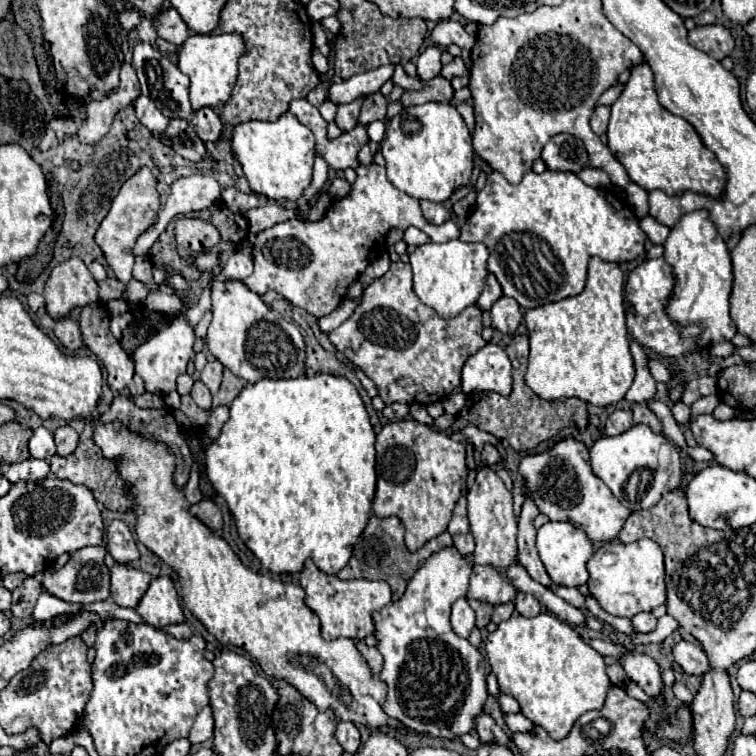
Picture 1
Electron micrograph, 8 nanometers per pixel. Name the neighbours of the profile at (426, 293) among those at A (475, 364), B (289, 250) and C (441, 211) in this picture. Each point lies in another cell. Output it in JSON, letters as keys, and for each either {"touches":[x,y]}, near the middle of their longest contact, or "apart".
{"A":"apart","B":{"touches":[443,242]},"C":"apart"}

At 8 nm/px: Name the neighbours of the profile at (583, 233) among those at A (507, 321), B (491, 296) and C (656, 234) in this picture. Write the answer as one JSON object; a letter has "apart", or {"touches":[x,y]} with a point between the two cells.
{"A":{"touches":[515,300]},"B":{"touches":[498,282]},"C":{"touches":[642,230]}}

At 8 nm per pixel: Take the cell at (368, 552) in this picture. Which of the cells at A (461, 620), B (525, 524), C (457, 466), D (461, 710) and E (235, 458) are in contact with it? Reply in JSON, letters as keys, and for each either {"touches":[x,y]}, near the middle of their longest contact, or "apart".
{"A":"apart","B":"apart","C":{"touches":[424,544]},"D":{"touches":[418,569]},"E":{"touches":[354,544]}}

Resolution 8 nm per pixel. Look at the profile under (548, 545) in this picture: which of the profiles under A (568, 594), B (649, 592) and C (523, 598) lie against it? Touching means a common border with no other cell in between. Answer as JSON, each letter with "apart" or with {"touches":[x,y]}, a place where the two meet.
{"A":{"touches":[566,586]},"B":{"touches":[586,569]},"C":"apart"}

